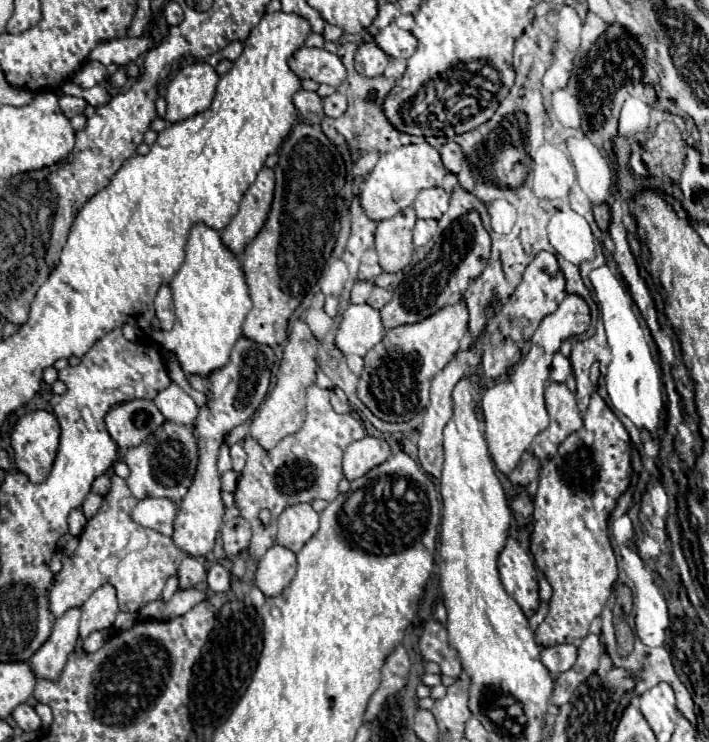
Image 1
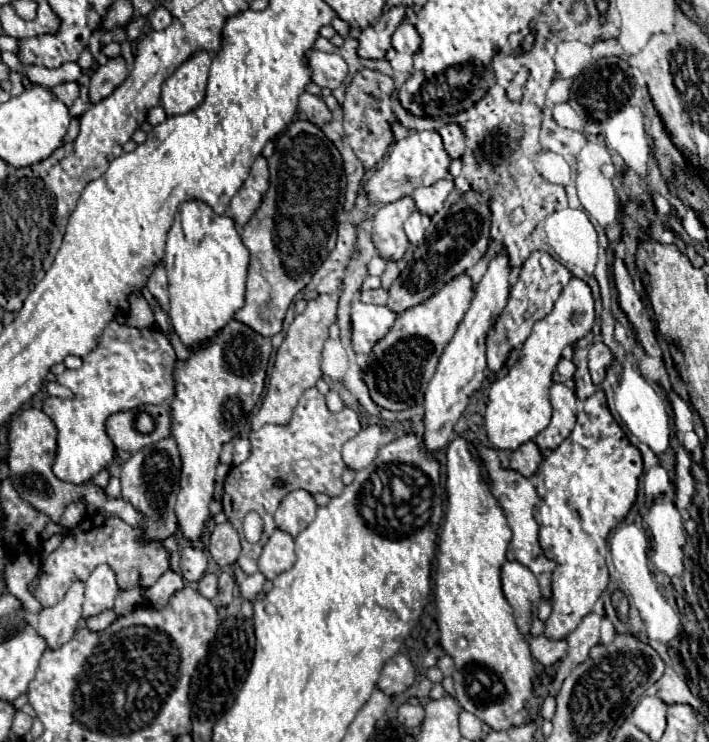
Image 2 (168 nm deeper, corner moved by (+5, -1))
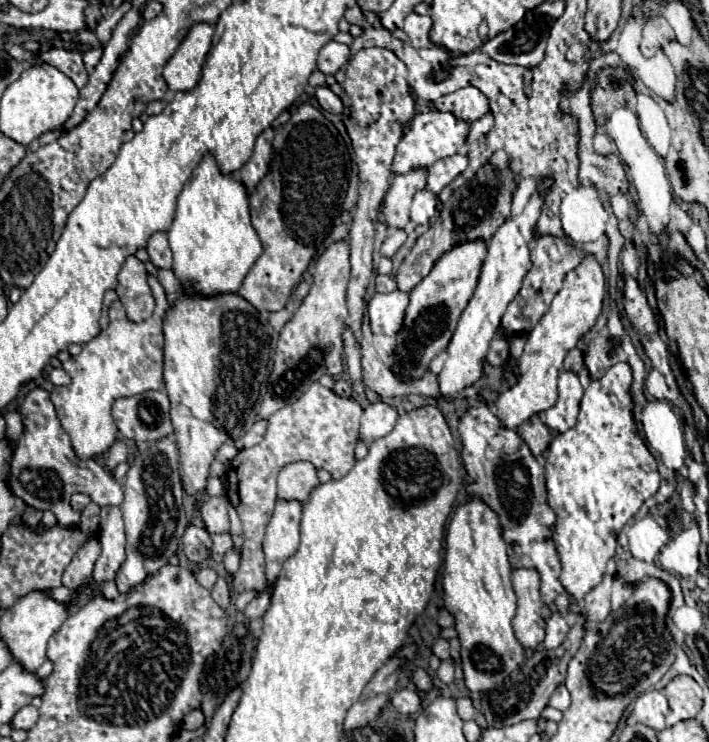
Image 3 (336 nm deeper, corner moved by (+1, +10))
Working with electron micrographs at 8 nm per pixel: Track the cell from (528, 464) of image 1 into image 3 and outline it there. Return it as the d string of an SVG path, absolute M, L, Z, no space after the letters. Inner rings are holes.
M539 414L537 416L531 416L525 424L521 424L519 426L519 434L527 442L527 446L531 448L531 452L535 456L543 454L547 450L549 442L551 442L551 438L553 438L551 436L551 430L543 424L543 420L539 418Z

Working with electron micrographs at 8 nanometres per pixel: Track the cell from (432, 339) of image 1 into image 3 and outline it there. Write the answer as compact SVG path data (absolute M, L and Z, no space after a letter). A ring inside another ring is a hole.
M483 240L457 244L457 248L445 252L445 256L441 256L441 260L437 260L437 264L431 268L429 276L425 276L425 280L421 280L421 284L411 290L405 324L403 330L397 334L397 362L391 366L395 374L401 374L405 378L421 378L429 368L429 362L447 348L457 320L475 292L485 254L487 246Z

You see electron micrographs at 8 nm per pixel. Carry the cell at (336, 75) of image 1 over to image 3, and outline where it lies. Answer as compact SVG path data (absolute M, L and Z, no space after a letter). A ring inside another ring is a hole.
M331 40L321 48L317 58L317 68L323 74L335 74L347 60L349 60L349 46Z

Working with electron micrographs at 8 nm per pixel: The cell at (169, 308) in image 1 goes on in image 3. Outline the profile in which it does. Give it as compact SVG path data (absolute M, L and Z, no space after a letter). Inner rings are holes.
M155 232L149 240L147 240L147 254L149 260L157 266L157 268L173 268L173 258L171 258L171 248L167 242L167 234L165 232Z

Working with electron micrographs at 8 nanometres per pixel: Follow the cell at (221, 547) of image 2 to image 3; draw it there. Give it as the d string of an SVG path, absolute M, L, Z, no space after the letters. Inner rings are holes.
M213 534L211 536L213 540L213 546L211 546L211 558L215 562L221 562L225 552L233 546L233 540L231 540L231 534Z

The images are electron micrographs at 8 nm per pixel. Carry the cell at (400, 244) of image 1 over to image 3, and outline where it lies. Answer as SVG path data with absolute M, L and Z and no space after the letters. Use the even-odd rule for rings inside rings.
M417 168L417 172L407 172L405 176L395 176L391 188L385 194L381 212L391 228L403 228L409 222L411 200L417 190L425 188L425 168Z

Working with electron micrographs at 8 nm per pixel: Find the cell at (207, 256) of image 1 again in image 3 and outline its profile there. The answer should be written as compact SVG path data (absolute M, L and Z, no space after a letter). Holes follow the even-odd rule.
M207 152L199 166L193 170L189 182L177 198L177 212L171 230L167 232L169 246L173 250L173 272L179 284L187 292L201 292L205 296L237 292L243 278L247 276L253 262L261 256L261 240L251 226L249 218L249 198L245 186L235 178L235 174L223 174L215 158Z

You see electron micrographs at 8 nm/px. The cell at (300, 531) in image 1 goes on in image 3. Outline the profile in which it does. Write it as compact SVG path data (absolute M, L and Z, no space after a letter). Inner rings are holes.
M293 462L287 464L277 478L277 494L281 500L299 500L305 502L309 492L319 484L315 466L311 462Z

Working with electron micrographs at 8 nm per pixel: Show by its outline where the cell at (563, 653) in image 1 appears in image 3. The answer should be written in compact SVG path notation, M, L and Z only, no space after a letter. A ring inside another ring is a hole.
M555 612L547 620L547 630L545 632L547 634L545 634L545 640L543 640L543 648L557 648L569 632L569 624L565 622L565 618L559 612Z

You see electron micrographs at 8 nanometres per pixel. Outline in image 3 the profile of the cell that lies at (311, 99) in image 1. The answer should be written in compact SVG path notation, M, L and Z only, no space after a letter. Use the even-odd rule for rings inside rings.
M319 86L315 90L315 96L317 96L317 102L321 104L323 110L327 112L333 112L333 114L341 114L343 112L343 102L337 94L333 94L327 86Z

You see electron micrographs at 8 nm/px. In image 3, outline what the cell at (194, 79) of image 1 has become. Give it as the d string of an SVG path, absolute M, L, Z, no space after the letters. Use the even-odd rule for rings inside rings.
M197 22L191 26L189 34L183 38L175 54L169 58L163 70L163 78L171 92L177 90L191 90L199 76L205 54L211 48L213 26L207 22Z

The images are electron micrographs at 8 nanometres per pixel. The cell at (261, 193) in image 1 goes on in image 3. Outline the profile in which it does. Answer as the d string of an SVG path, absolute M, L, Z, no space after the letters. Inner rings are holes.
M265 128L255 142L253 154L243 168L235 172L237 180L241 180L249 190L257 186L257 182L267 174L269 160L271 160L271 142L273 142L273 128Z

